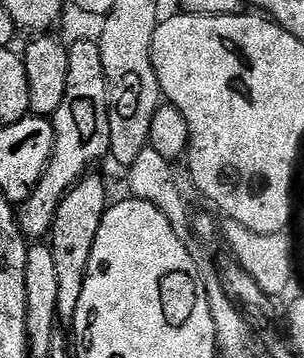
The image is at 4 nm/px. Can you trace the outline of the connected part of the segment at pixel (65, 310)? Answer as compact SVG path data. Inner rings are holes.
M82 177L61 199L57 215L51 224L49 244L53 251L53 263L57 270L58 320L74 322L77 303L81 303L81 291L85 291L85 275L89 271L89 255L93 255L93 242L101 227L101 219L107 213L109 198L107 185L99 177Z

